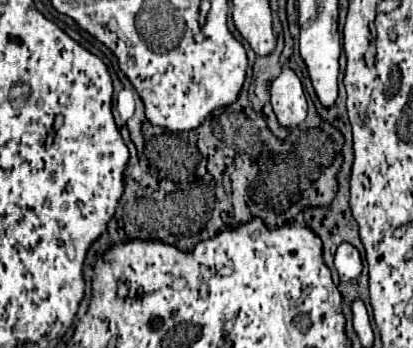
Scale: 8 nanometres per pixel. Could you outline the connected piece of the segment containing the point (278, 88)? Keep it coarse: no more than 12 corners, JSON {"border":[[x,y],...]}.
{"border":[[294,70],[272,82],[272,108],[282,128],[304,122],[308,104]]}

